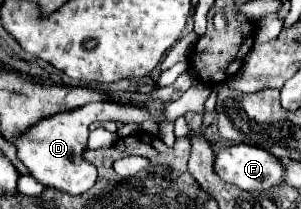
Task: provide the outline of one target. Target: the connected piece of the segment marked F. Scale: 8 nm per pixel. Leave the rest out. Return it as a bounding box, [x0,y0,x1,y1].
[215,145,285,191]

